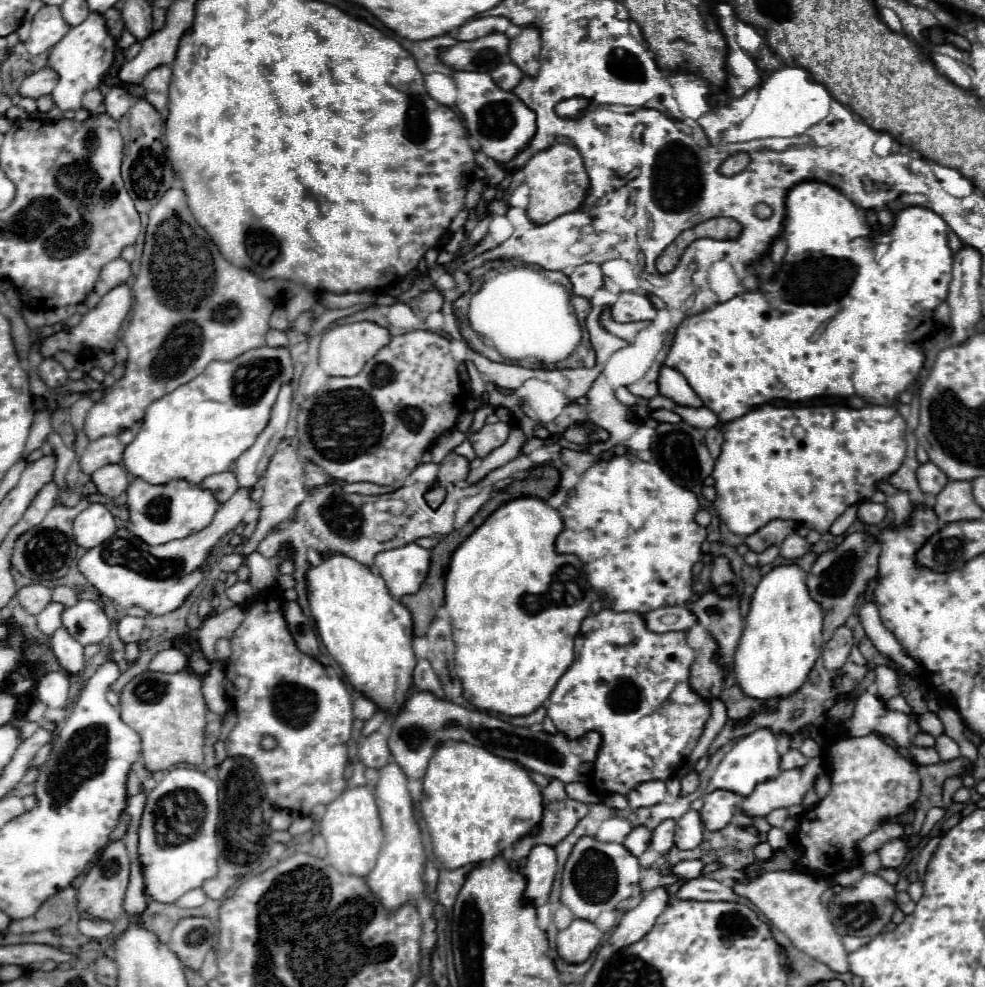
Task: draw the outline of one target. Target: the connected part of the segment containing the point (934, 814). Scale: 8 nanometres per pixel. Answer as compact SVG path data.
M932 808L928 814L926 814L926 822L924 822L924 826L922 826L922 836L926 836L930 830L932 830L932 826L938 822L938 820L942 820L942 816L946 814L946 810L944 808Z

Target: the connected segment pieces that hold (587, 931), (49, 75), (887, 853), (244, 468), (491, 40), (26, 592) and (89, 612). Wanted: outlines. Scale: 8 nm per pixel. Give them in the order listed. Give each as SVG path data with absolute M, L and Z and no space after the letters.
M576 918L568 928L558 932L558 938L556 938L558 956L566 964L582 964L598 948L600 938L602 938L602 932L596 928L596 924Z
M42 68L42 70L30 74L22 82L20 94L30 96L30 98L40 98L44 94L50 94L54 90L56 82L58 82L58 74L54 74L54 70L50 70L50 68Z
M902 838L890 840L878 848L878 856L882 860L882 866L886 866L886 868L898 868L902 864L906 852L908 852L908 848Z
M282 386L278 394L278 402L272 408L272 416L264 432L256 438L254 446L250 446L238 460L236 460L236 478L240 486L254 486L262 472L266 470L270 458L276 454L278 444L284 440L286 422L290 416L292 400L292 386Z
M500 32L488 34L474 42L456 42L450 48L440 48L440 60L452 70L492 72L504 64L508 56L508 38Z
M30 584L18 590L16 598L22 608L26 608L30 614L40 614L50 602L52 602L52 590L42 584Z
M80 600L76 606L66 608L62 624L80 644L98 644L110 632L110 620L104 608L92 600Z

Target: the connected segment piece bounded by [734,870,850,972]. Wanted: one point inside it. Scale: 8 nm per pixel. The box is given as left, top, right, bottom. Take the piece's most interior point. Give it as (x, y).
(790, 900)

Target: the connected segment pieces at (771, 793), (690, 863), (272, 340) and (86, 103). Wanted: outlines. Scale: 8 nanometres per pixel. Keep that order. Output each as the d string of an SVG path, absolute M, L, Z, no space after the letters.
M810 758L804 768L782 772L778 778L758 784L756 790L744 798L742 810L750 816L766 816L776 808L790 808L800 804L804 794L814 788L822 772L822 758Z
M684 860L684 862L678 862L676 866L672 866L672 874L676 874L678 878L686 878L686 880L698 878L700 872L702 872L700 860Z
M268 330L266 344L268 346L288 346L288 336L286 332L280 332L280 330Z
M96 88L96 90L88 90L86 94L84 94L84 98L82 98L82 106L90 112L90 114L96 114L98 112L98 108L102 106L102 100L104 100L104 96L102 96L102 92Z

